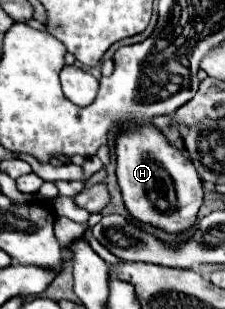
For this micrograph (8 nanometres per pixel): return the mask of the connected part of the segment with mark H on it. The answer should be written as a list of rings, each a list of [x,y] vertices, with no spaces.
[[[134,126],[116,136],[116,176],[128,212],[164,232],[184,232],[196,222],[204,188],[190,158],[186,158],[164,134],[152,126]]]

